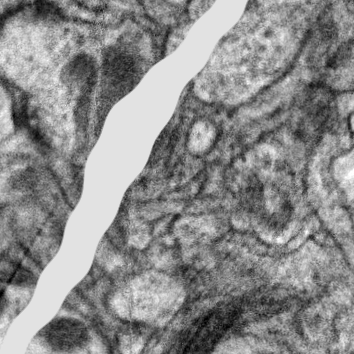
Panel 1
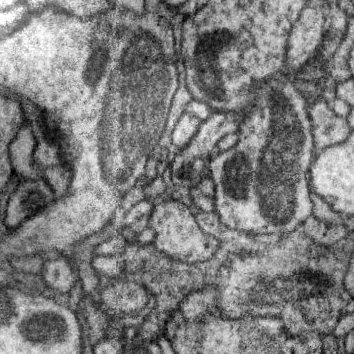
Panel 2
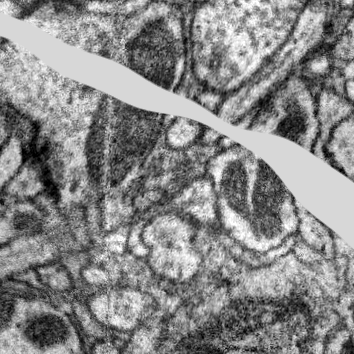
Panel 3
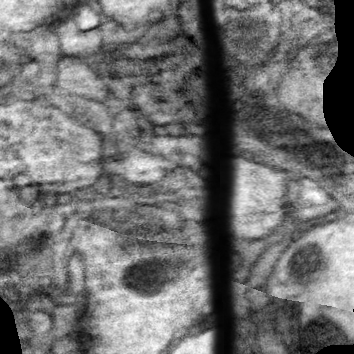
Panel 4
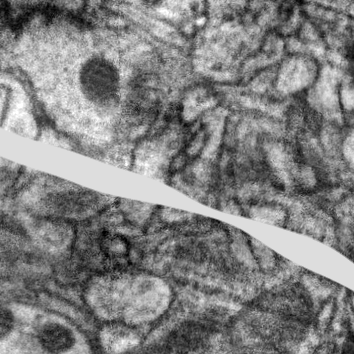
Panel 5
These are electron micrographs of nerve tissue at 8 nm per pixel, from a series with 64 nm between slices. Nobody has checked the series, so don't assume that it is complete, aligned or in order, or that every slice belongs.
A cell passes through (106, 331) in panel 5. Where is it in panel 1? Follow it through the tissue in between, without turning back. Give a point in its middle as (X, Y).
(130, 346)

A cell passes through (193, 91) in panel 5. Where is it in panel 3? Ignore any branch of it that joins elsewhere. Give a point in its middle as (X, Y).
(184, 132)

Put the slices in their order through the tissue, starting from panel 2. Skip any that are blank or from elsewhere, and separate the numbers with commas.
2, 3, 1, 4, 5

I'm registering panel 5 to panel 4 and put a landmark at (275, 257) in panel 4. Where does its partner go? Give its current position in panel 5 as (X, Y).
(63, 313)

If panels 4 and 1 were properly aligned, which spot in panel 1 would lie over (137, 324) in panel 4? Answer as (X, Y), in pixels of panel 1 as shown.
(37, 57)

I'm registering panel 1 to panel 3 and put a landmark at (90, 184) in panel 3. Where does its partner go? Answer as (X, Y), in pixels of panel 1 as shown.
(79, 149)

